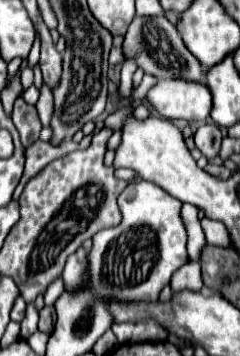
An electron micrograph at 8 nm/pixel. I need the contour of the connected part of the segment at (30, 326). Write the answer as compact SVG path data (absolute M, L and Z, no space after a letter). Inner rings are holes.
M30 302L30 304L26 304L26 316L24 316L24 320L22 320L20 338L26 340L32 332L36 332L36 330L38 330L36 324L38 324L38 308L34 306L34 302Z

